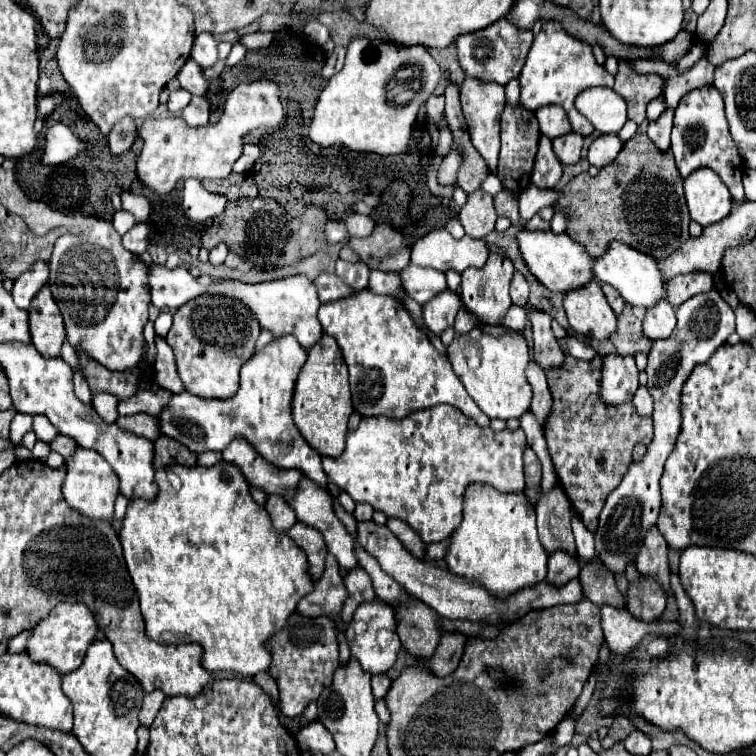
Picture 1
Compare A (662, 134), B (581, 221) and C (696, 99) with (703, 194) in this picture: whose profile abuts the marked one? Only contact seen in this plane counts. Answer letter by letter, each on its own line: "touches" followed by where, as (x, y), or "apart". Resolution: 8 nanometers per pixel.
A: apart
B: touches (685, 200)
C: touches (719, 178)

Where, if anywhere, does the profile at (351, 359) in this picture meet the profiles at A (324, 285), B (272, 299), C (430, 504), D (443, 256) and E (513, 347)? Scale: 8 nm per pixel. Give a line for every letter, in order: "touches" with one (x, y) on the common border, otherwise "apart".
A: touches (339, 299)
B: touches (319, 319)
C: touches (426, 408)
D: apart
E: touches (465, 388)

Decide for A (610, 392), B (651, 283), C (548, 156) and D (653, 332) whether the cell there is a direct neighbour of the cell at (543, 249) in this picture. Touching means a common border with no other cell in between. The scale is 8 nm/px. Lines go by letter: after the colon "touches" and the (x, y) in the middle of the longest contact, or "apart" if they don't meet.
A: apart
B: touches (590, 269)
C: apart
D: apart

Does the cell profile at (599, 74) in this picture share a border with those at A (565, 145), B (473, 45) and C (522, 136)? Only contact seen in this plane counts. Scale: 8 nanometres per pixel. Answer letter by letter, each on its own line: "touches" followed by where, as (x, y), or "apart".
A: touches (578, 133)
B: touches (525, 55)
C: touches (527, 108)

